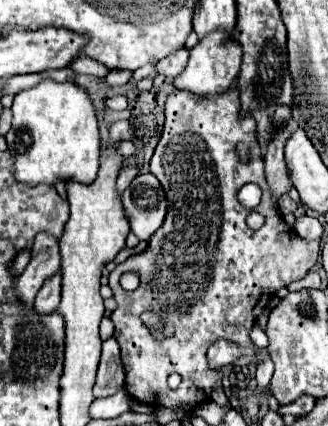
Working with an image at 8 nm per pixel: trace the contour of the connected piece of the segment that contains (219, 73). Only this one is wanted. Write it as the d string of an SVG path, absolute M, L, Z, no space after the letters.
M209 34L209 38L201 38L193 48L189 56L187 68L173 80L173 86L177 90L187 90L199 96L209 96L217 92L229 90L231 82L237 78L237 70L241 66L241 46L237 46L237 40L221 38L221 34Z

